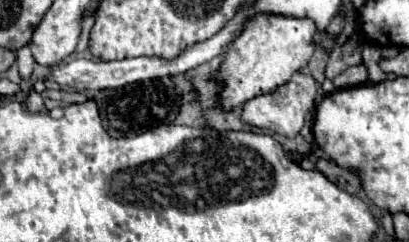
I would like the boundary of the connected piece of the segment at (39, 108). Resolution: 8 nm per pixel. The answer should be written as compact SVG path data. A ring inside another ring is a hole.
M29 90L27 98L25 98L25 106L27 106L31 112L47 112L47 110L43 108L43 98L41 98L41 94L37 94L35 90Z

